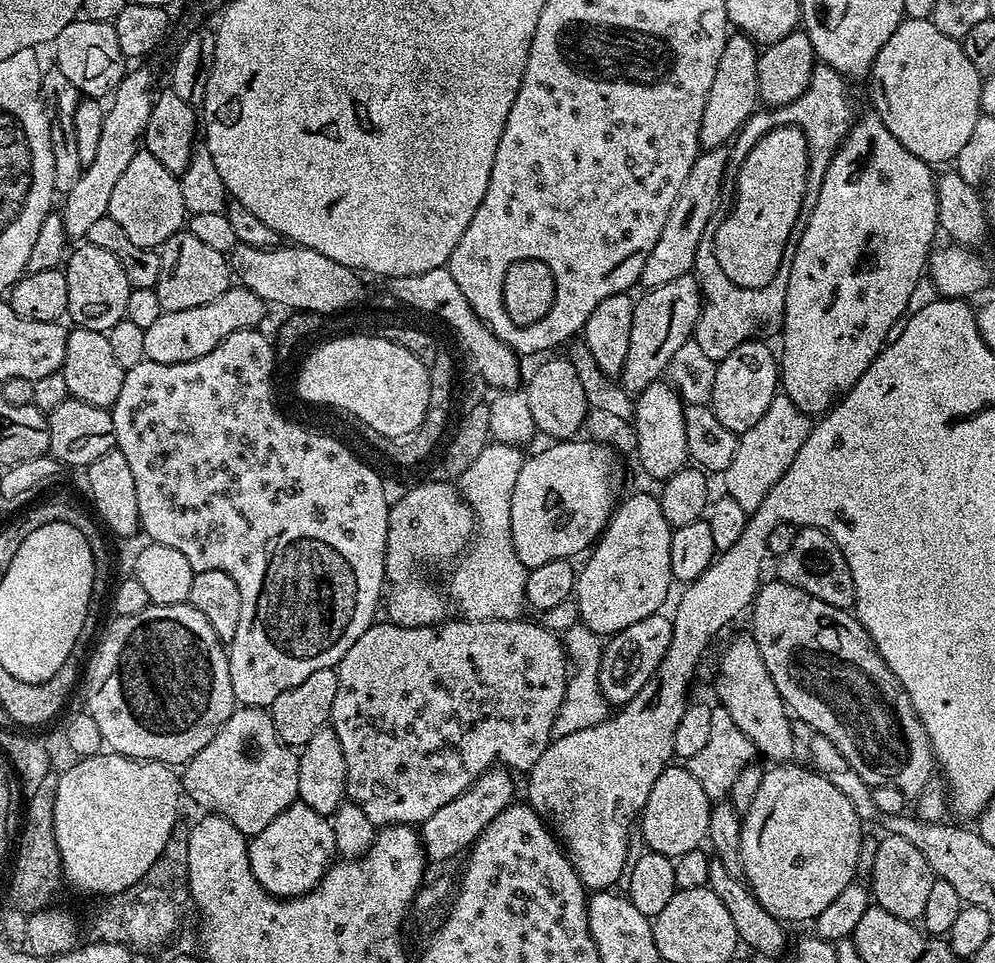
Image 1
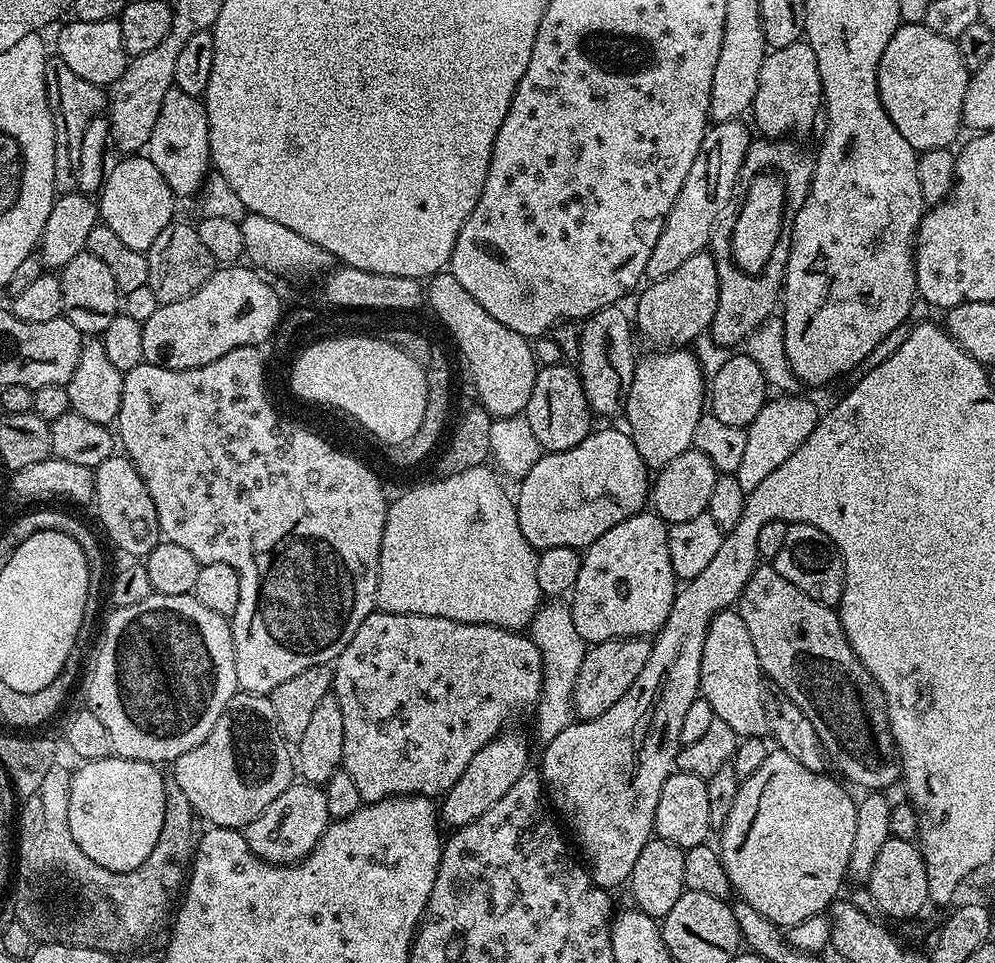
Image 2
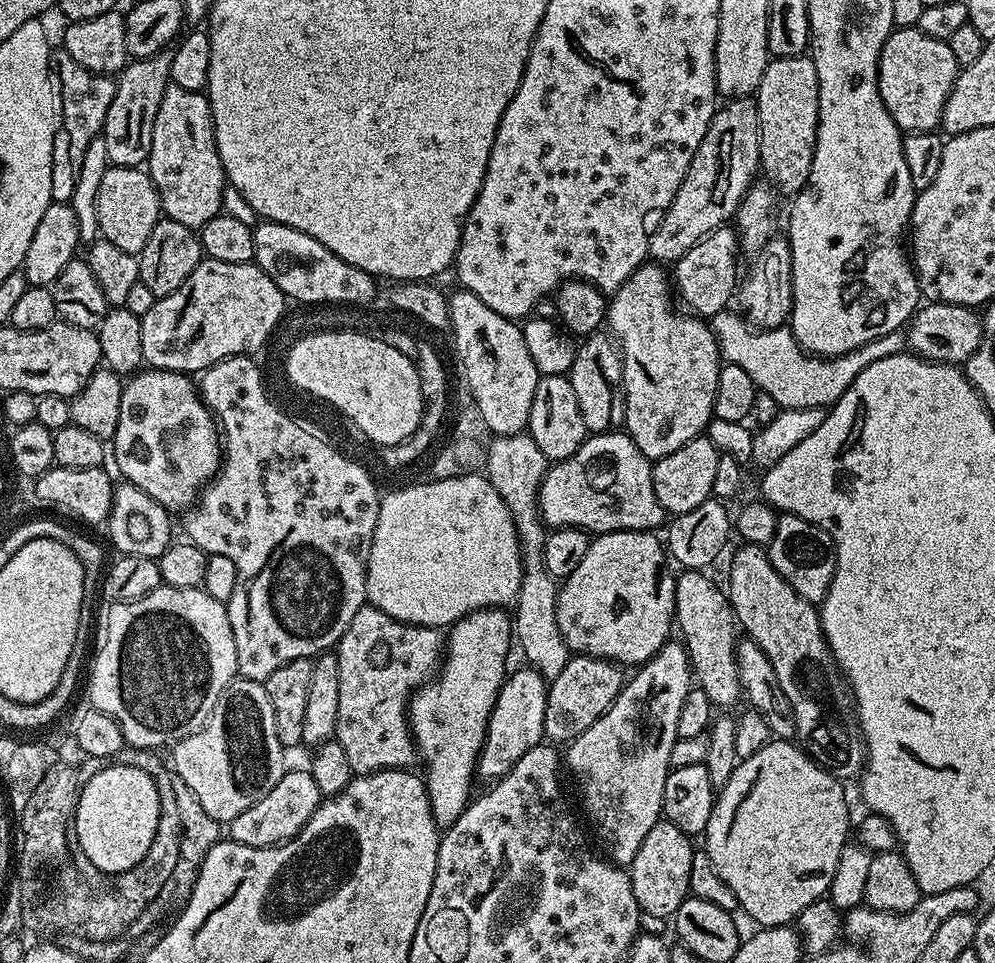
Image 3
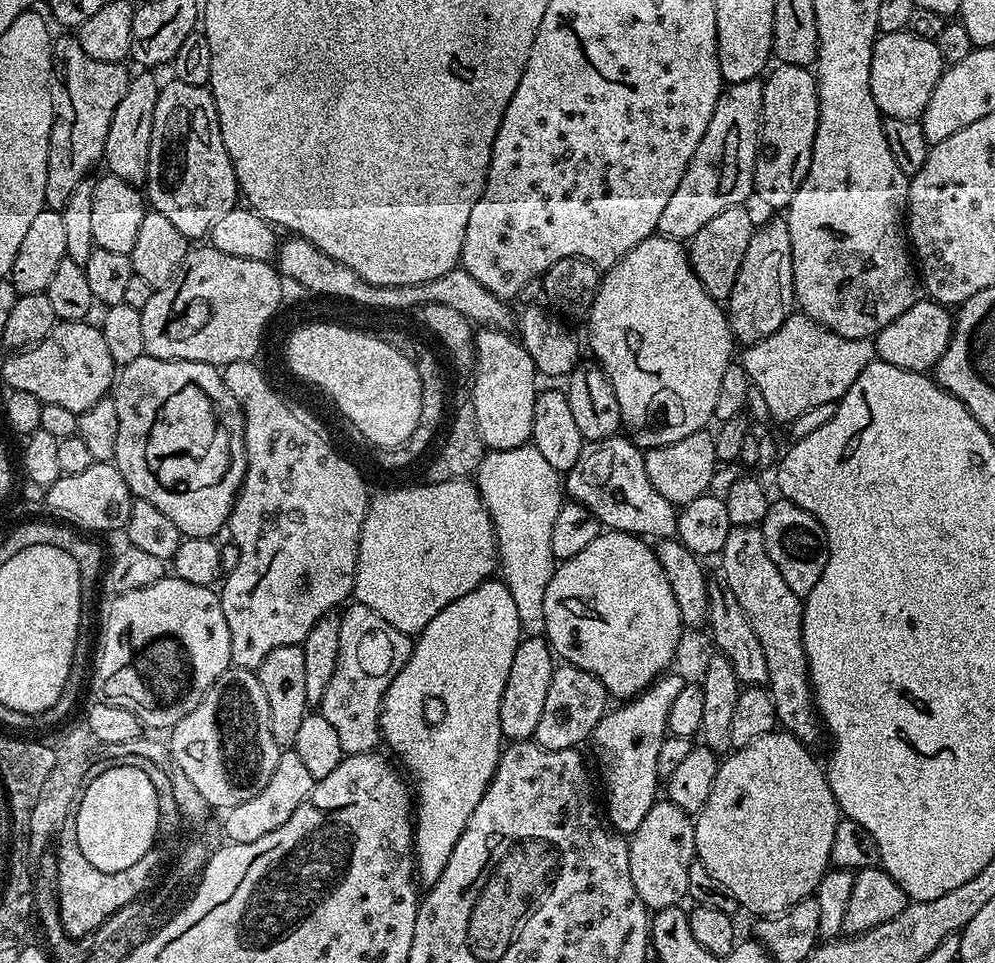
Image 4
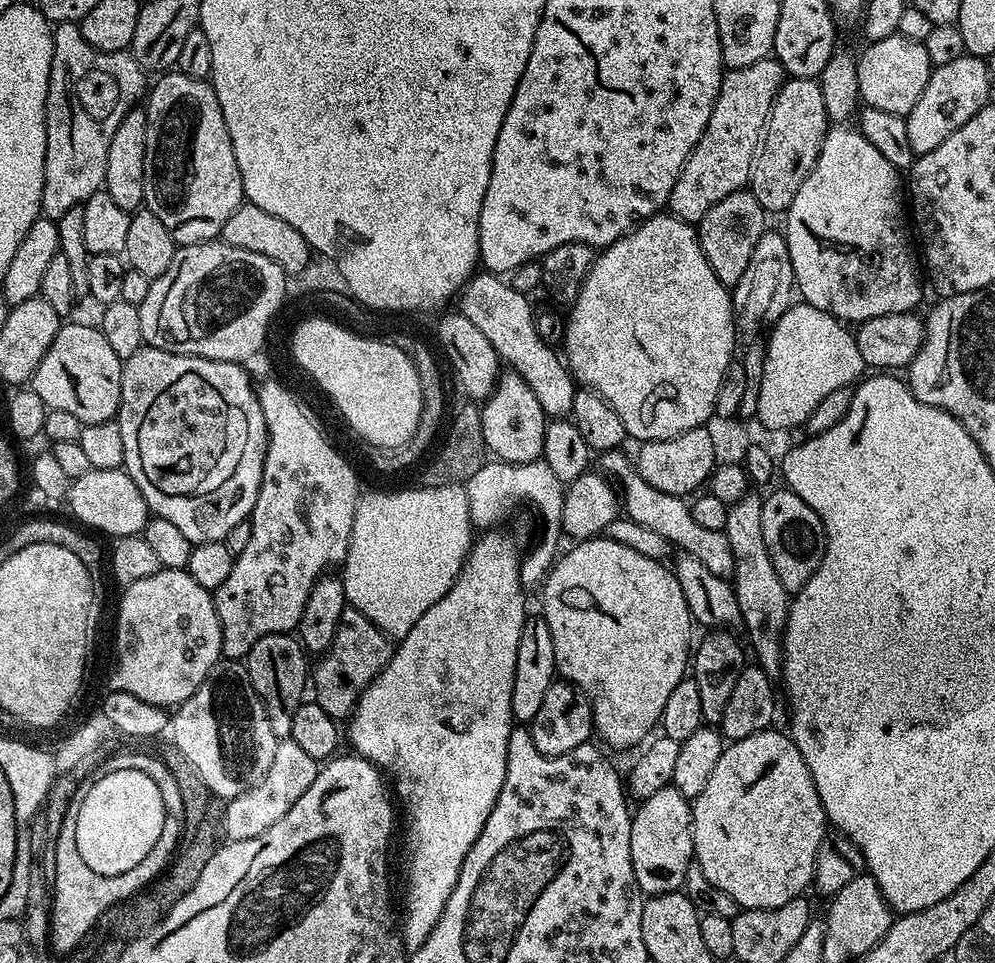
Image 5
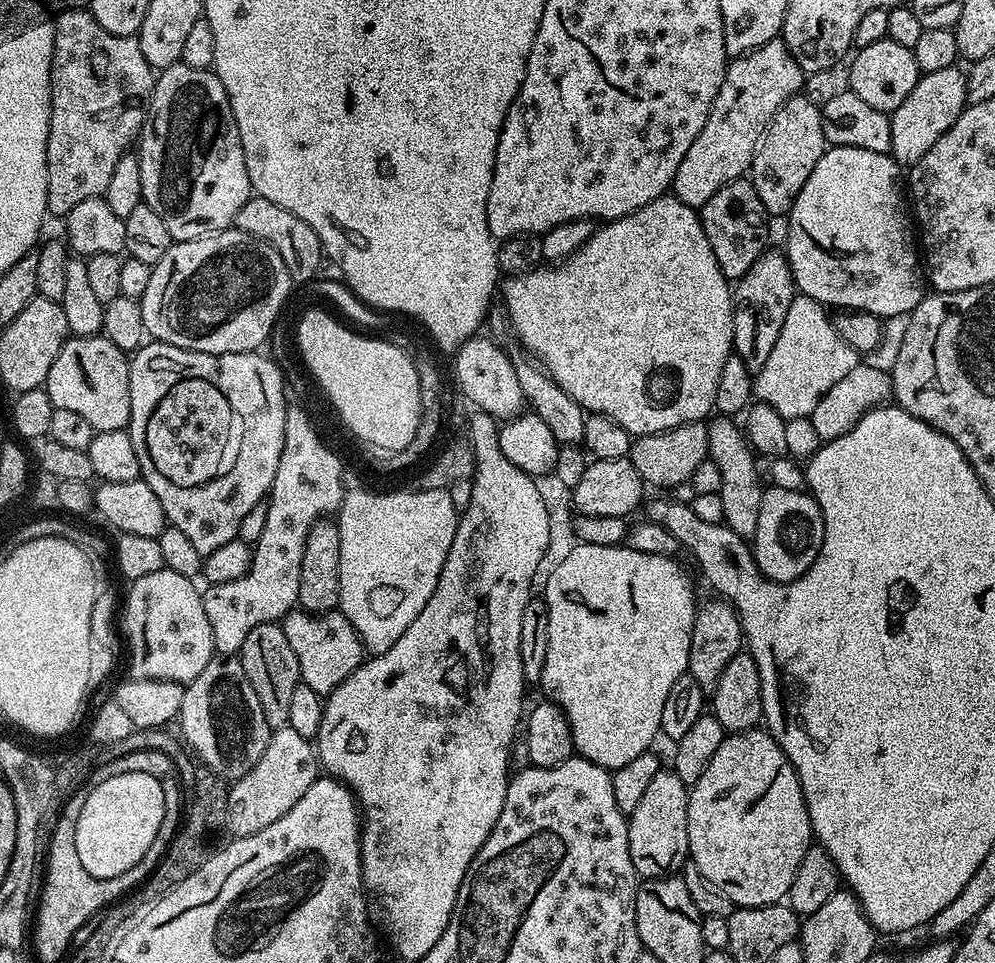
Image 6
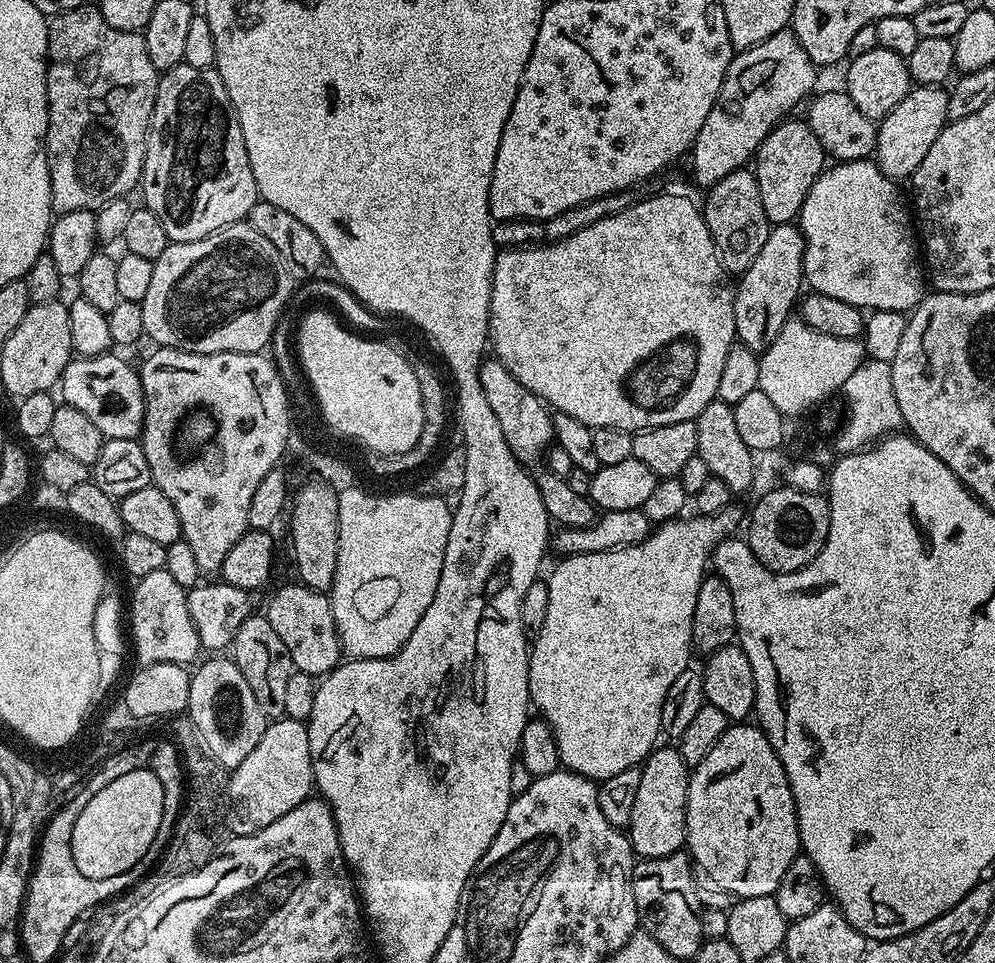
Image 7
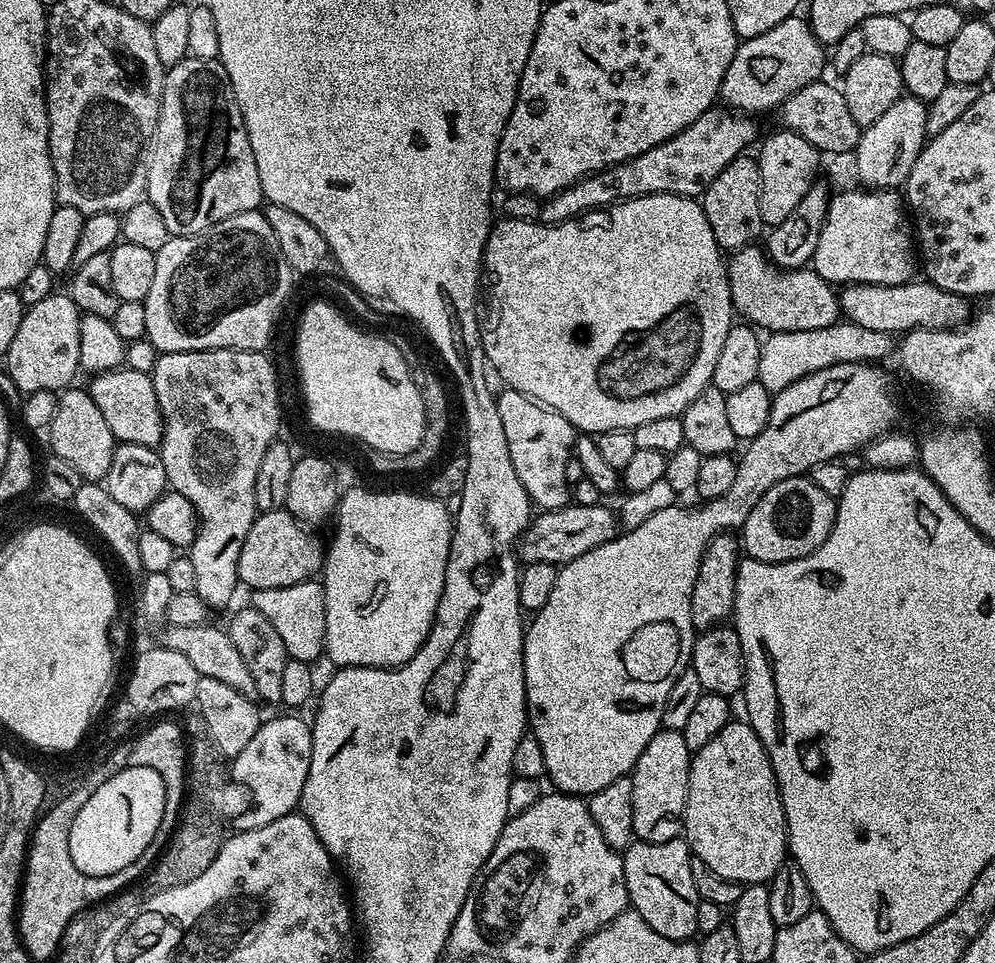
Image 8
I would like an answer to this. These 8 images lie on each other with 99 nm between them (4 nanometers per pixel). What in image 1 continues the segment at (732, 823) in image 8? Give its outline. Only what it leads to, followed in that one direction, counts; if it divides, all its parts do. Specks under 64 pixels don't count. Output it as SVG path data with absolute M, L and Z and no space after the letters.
M780 762L769 767L762 778L762 786L758 786L758 795L755 796L753 805L750 806L748 812L743 813L740 822L743 879L758 898L761 906L774 919L781 922L788 922L788 920L815 921L816 916L822 914L822 910L826 910L826 906L830 906L830 902L834 902L834 898L838 898L838 894L842 894L842 890L846 890L846 886L850 886L857 879L856 867L858 866L858 854L860 853L860 841L862 839L862 833L860 833L862 821L858 818L858 814L854 814L854 806L850 806L846 794L842 794L842 790L838 790L838 786L830 786L830 782L826 782L826 778L822 778L812 771L811 767L803 767L799 768L796 762Z

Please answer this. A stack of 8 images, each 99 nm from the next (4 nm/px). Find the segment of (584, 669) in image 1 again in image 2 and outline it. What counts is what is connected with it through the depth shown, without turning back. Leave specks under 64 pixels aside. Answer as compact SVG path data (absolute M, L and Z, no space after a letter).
M552 598L541 603L532 619L530 635L538 646L544 663L542 690L534 709L534 715L536 715L536 736L540 739L541 745L546 745L554 738L558 738L558 734L562 734L562 730L566 730L568 724L573 723L574 682L582 666L586 641L582 638L582 634L578 634L578 626L574 626L574 614L571 607L560 598Z

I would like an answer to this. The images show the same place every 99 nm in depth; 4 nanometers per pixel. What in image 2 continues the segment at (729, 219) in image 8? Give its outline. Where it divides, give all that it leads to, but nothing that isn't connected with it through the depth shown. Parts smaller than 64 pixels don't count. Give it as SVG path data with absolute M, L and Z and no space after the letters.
M705 250L686 258L674 274L658 278L636 300L634 328L656 350L671 350L691 345L696 337L703 336L712 327L714 310L718 310L718 266L711 251Z

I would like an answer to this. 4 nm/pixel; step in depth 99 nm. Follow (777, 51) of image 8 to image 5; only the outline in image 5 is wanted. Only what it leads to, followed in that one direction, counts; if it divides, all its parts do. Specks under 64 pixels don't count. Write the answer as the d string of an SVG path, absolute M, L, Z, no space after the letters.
M775 58L725 71L710 122L706 122L702 138L698 138L690 158L686 158L674 190L670 190L666 208L671 215L690 225L699 225L710 206L722 202L726 194L741 191L751 181L752 161L756 159L774 98L785 79L784 67Z

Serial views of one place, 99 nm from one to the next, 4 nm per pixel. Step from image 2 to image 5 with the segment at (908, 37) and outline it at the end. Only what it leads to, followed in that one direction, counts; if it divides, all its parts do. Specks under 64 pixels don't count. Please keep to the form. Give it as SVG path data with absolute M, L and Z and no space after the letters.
M897 34L890 38L882 38L882 42L871 42L867 47L868 49L856 60L860 100L867 107L886 110L886 114L908 116L910 110L914 110L914 102L918 102L918 98L922 98L922 90L926 90L926 82L932 77L934 66L930 62L930 54L926 54L926 46Z

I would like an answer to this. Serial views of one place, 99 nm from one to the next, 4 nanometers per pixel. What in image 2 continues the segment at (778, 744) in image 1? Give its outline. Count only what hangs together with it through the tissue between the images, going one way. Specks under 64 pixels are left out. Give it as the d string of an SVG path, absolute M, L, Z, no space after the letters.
M717 611L709 622L706 640L702 642L702 670L700 671L699 695L714 709L717 720L726 722L730 730L738 738L746 736L763 737L768 730L766 722L766 706L764 705L764 689L766 677L760 668L758 654L754 654L754 641L750 639L750 630L746 630L746 622L742 622L739 611Z

